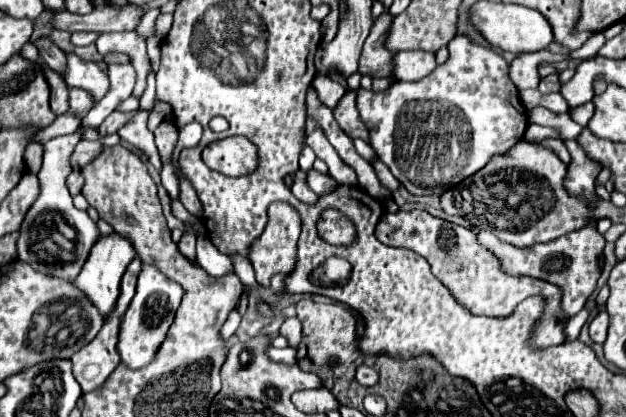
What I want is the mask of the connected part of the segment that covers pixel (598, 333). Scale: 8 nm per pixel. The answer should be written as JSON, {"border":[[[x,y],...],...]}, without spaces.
{"border":[[[599,312],[595,316],[595,320],[591,322],[591,326],[589,326],[591,340],[603,344],[605,342],[605,336],[607,336],[607,326],[609,326],[609,314],[607,312]]]}

